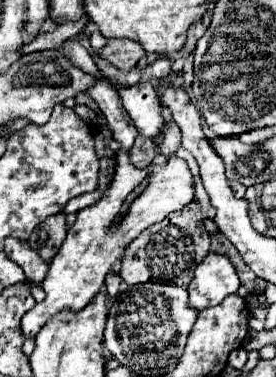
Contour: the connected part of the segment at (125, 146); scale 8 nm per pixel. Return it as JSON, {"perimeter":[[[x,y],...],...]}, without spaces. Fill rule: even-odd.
{"perimeter":[[[71,39],[63,45],[63,53],[67,55],[67,59],[83,69],[85,73],[91,73],[95,75],[99,81],[95,83],[95,87],[89,91],[89,95],[93,97],[93,101],[99,105],[99,109],[103,111],[105,119],[107,119],[107,125],[113,133],[113,137],[117,137],[117,143],[119,143],[119,153],[117,153],[117,167],[115,167],[115,175],[113,175],[113,181],[109,185],[109,191],[107,195],[97,201],[95,205],[91,207],[85,207],[77,213],[77,221],[75,225],[67,231],[67,237],[61,245],[61,251],[53,257],[53,261],[49,263],[49,273],[47,277],[43,279],[41,287],[45,289],[47,297],[43,303],[37,303],[29,313],[25,313],[23,321],[21,321],[21,327],[23,327],[23,335],[25,337],[35,337],[37,331],[57,313],[61,313],[63,309],[71,309],[71,311],[79,311],[83,309],[105,285],[105,275],[109,273],[109,269],[121,259],[123,251],[129,247],[129,243],[141,233],[145,231],[147,227],[155,225],[155,223],[161,223],[169,213],[173,211],[181,211],[187,203],[193,201],[193,193],[195,193],[195,183],[193,183],[193,175],[187,167],[185,161],[181,159],[169,159],[169,171],[167,175],[149,175],[145,171],[143,175],[143,169],[135,169],[133,163],[129,161],[129,151],[135,143],[135,137],[137,137],[137,129],[133,127],[133,121],[129,117],[129,113],[121,107],[121,101],[119,101],[119,95],[117,91],[113,89],[113,85],[103,79],[103,75],[97,71],[97,65],[93,63],[89,51],[79,45],[77,39]],[[175,177],[183,177],[185,179],[185,191],[183,195],[179,193],[179,189],[175,189],[175,183],[173,179]],[[147,179],[147,187],[141,191],[141,195],[131,201],[131,205],[127,207],[127,211],[123,213],[123,203],[127,199],[127,195],[141,185],[141,181]]]}

